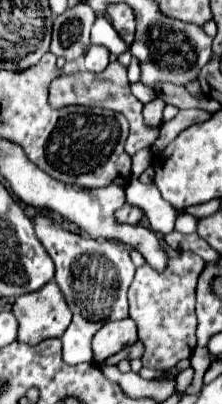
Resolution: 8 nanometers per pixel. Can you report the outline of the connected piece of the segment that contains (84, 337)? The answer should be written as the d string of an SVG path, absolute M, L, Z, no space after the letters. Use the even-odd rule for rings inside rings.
M37 211L33 215L33 227L37 239L55 263L55 283L63 291L73 313L73 321L61 337L63 361L69 365L93 361L91 337L103 327L103 323L127 317L127 289L135 275L129 247L119 241L97 241L73 231L57 229L47 211Z

